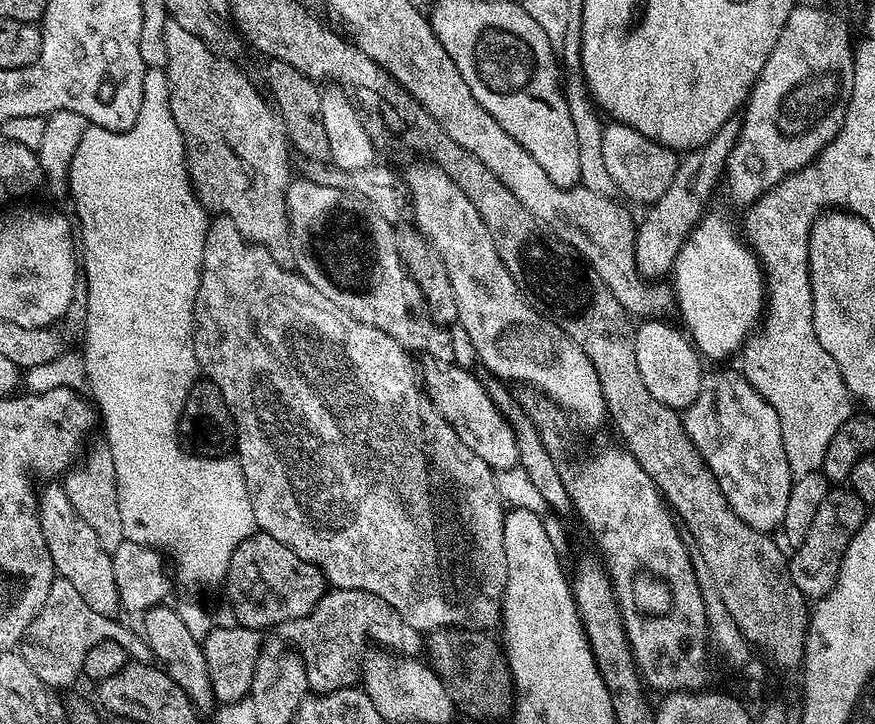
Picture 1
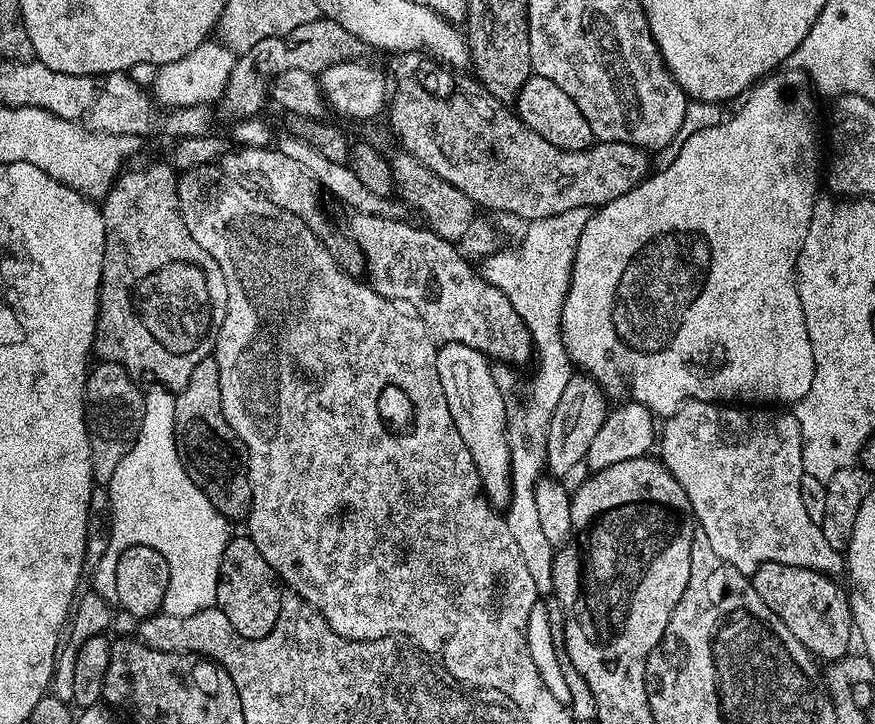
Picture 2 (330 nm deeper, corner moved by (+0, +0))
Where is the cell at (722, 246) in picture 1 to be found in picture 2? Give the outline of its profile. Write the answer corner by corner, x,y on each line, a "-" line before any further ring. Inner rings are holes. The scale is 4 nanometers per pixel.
777,70
765,76
739,101
740,109
729,120
728,117
721,119
720,124
691,135
679,151
678,158
666,170
653,171
638,186
622,194
622,198
599,205
591,213
574,254
572,277
561,312
561,336
573,365
581,373
592,377
608,398
620,402
629,392
631,403
646,406
657,417
667,418
685,400
792,406
803,398
806,390
810,390
816,359
806,334
806,318
796,289
796,259
802,250
806,230
810,230
818,199
816,191
820,184
822,188
822,156
820,160
815,98
808,77
799,70

